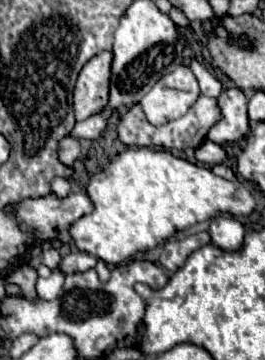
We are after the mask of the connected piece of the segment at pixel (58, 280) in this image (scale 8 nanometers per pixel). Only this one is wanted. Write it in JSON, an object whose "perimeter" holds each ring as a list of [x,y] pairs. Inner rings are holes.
{"perimeter":[[[53,269],[49,279],[41,279],[39,277],[39,281],[37,281],[37,295],[41,299],[45,299],[45,301],[53,301],[53,299],[57,299],[61,287],[63,287],[63,273],[59,269]]]}

